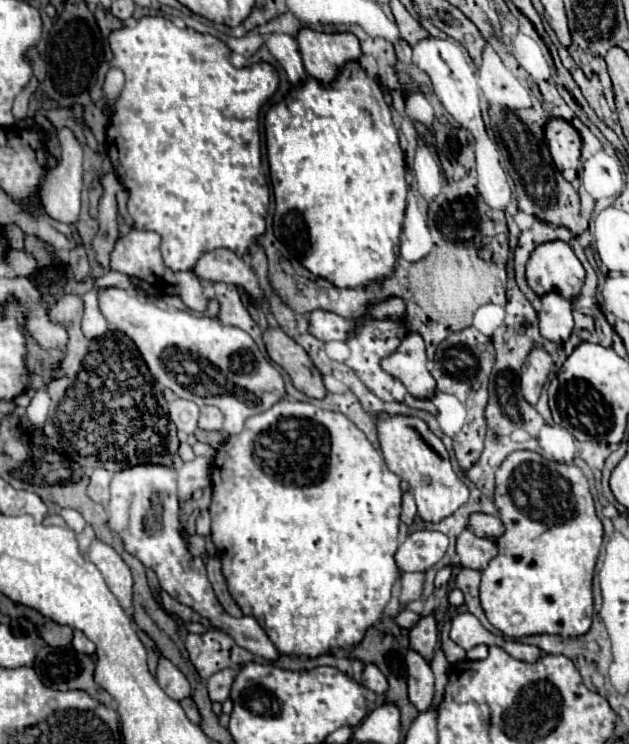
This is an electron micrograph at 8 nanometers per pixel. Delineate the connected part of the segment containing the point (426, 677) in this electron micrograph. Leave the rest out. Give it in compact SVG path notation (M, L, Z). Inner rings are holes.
M410 650L406 654L406 666L408 666L408 694L410 702L422 712L430 708L432 696L434 696L434 674L430 672L430 664L424 656Z

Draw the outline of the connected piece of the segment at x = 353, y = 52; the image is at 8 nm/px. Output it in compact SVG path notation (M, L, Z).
M304 28L298 32L296 40L308 76L324 84L332 82L344 64L358 62L358 58L362 56L358 38L348 32L318 34Z

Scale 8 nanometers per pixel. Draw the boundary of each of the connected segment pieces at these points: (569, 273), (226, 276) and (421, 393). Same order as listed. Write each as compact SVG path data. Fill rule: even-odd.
M560 240L538 246L526 264L528 286L538 296L558 292L562 298L572 302L584 286L584 276L584 266L572 248Z
M216 248L212 252L206 252L198 258L198 262L194 264L192 272L202 278L202 280L212 280L212 282L226 282L226 284L234 284L234 286L244 286L244 290L254 296L260 298L260 304L266 308L266 300L262 296L262 290L258 288L254 270L242 260L238 258L232 250L226 248Z
M418 334L406 336L398 346L398 352L382 360L382 368L398 378L414 398L428 400L436 394L436 380L426 368L424 340Z

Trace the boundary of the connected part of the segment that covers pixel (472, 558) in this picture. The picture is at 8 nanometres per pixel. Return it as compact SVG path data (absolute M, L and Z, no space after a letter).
M464 530L456 542L456 554L462 568L484 570L488 562L498 554L496 542L476 536L472 530Z

